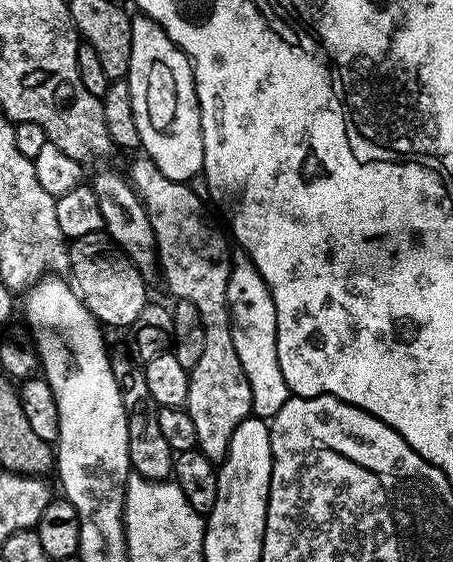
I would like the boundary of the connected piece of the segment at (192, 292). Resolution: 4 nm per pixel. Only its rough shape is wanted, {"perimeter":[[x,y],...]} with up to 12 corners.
{"perimeter":[[129,172],[161,278],[193,303],[205,352],[185,406],[219,463],[251,388],[233,347],[229,237],[190,184]]}

